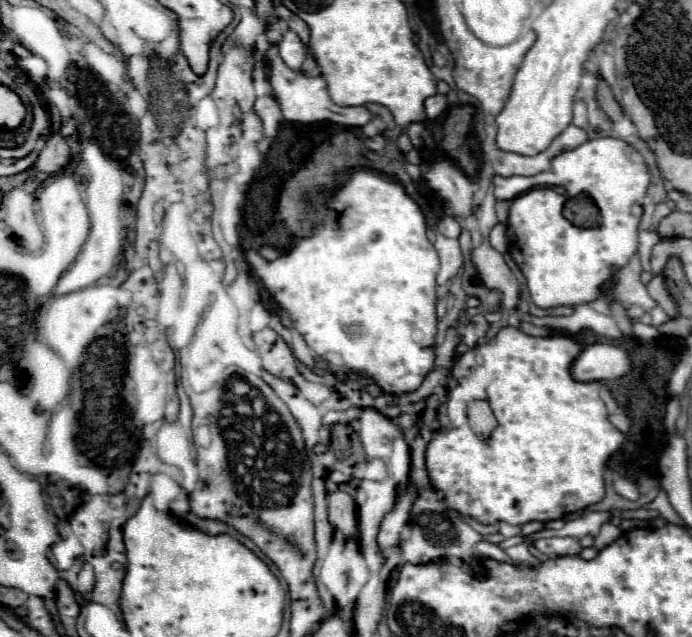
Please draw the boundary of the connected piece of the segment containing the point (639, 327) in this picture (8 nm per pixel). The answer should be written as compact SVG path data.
M635 322L635 324L633 324L633 334L635 334L637 338L641 338L641 340L655 340L655 338L659 336L657 328L647 326L647 324L641 324L641 322Z

